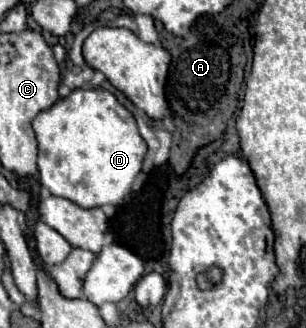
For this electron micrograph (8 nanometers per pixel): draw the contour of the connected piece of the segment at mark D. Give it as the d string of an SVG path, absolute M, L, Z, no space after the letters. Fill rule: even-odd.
M75 89L69 97L39 113L33 121L33 131L38 143L40 184L47 187L55 197L75 201L75 205L83 205L85 209L119 205L129 195L147 153L147 143L141 139L133 115L105 89Z

